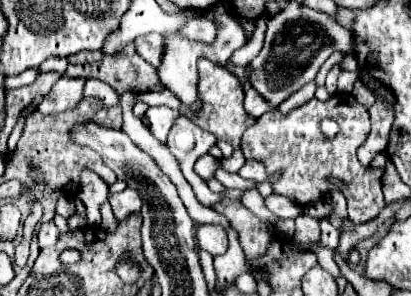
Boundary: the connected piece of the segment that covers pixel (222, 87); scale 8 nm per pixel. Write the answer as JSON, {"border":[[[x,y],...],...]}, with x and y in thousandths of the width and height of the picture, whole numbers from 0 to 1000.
{"border":[[[489,193],[479,220],[487,257],[487,311],[482,314],[487,314],[487,328],[491,328],[491,382],[472,389],[467,375],[453,368],[448,389],[470,416],[477,416],[477,422],[487,422],[491,436],[501,436],[501,443],[511,443],[516,456],[526,456],[530,470],[555,476],[569,503],[584,503],[589,449],[618,416],[618,402],[594,382],[594,361],[589,361],[594,307],[589,307],[589,287],[584,287],[579,260],[574,260],[569,247],[560,247],[550,226],[521,220],[521,213],[516,213],[511,199],[501,199],[501,193]]]}

